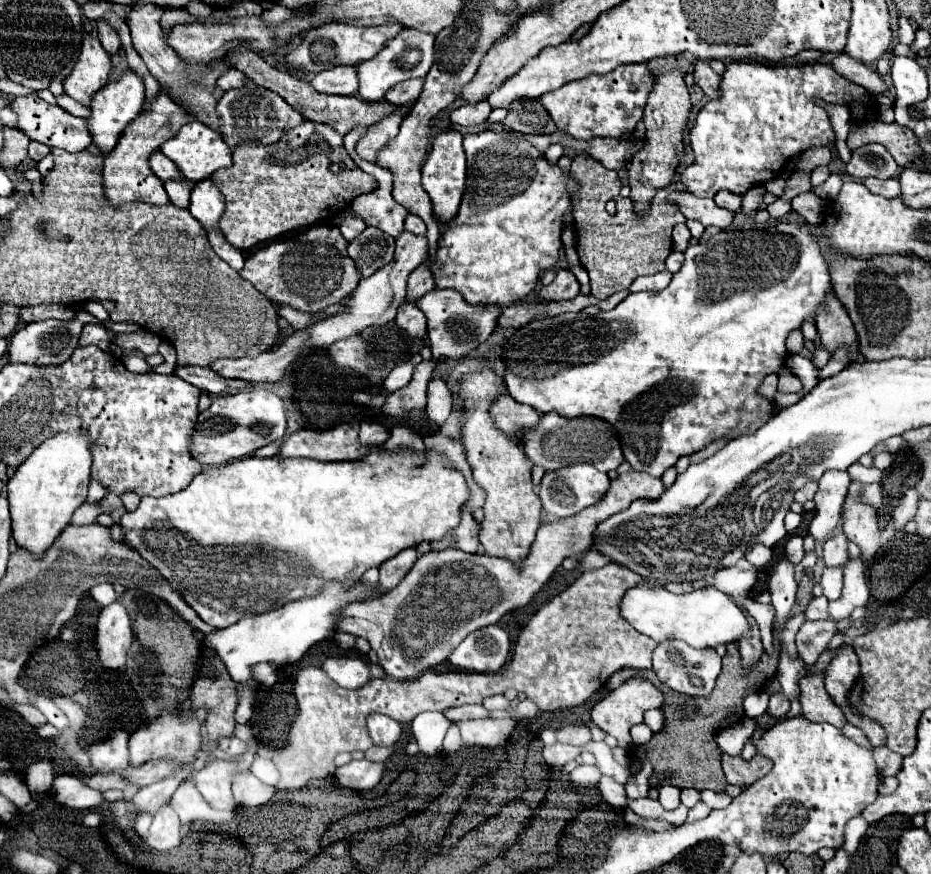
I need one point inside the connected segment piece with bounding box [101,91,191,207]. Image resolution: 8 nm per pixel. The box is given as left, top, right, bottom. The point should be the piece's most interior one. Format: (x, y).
(126, 176)

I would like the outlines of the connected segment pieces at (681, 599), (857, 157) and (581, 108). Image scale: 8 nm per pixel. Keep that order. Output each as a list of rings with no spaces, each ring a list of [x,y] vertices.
[[[661,585],[633,587],[621,601],[621,615],[643,635],[657,643],[669,639],[681,639],[695,649],[715,649],[717,645],[739,643],[743,635],[751,633],[751,625],[743,609],[723,591],[715,587],[695,589],[683,595],[665,591]]]
[[[863,145],[851,153],[851,161],[847,163],[847,173],[857,179],[877,177],[877,179],[889,179],[897,173],[899,165],[889,155],[889,151],[883,145]]]
[[[621,65],[605,75],[589,75],[585,79],[569,81],[567,85],[559,87],[557,91],[541,95],[539,103],[545,107],[549,117],[555,121],[557,129],[565,131],[573,139],[581,139],[581,141],[589,141],[593,137],[621,139],[625,135],[631,135],[631,131],[635,131],[637,123],[643,121],[643,109],[645,109],[647,97],[651,93],[651,87],[653,87],[653,75],[645,65]]]

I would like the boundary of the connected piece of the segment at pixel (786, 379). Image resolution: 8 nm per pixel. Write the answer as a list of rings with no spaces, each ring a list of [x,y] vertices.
[[[781,373],[779,375],[779,391],[781,393],[799,393],[801,389],[803,389],[803,385],[793,373]]]

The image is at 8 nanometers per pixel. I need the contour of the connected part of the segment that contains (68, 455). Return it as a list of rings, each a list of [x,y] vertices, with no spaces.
[[[57,433],[45,439],[33,453],[17,467],[9,479],[9,507],[13,519],[13,537],[19,547],[41,557],[47,547],[69,525],[73,511],[85,503],[91,481],[93,443],[83,433]]]

